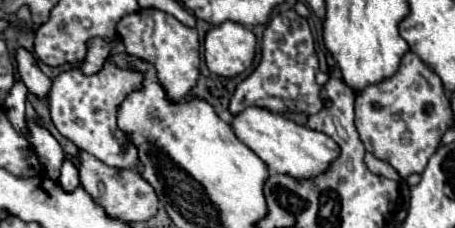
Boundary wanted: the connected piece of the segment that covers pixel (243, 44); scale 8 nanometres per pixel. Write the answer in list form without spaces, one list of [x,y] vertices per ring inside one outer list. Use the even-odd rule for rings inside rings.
[[[224,21],[206,33],[204,49],[206,65],[212,73],[220,77],[236,77],[252,65],[256,55],[256,37],[244,25]]]

